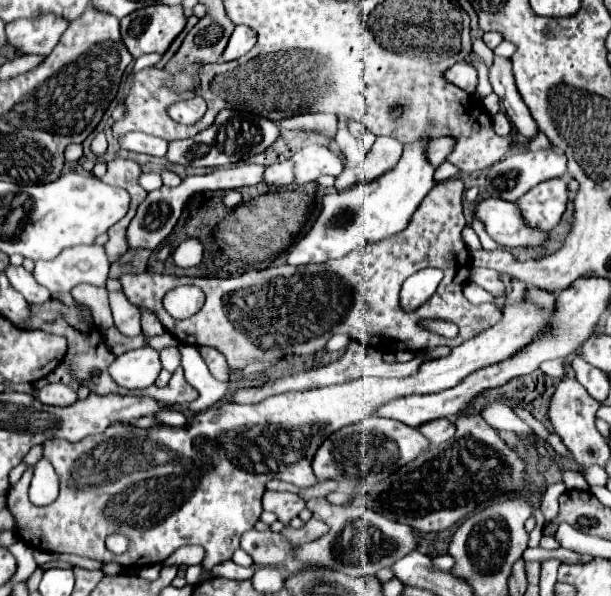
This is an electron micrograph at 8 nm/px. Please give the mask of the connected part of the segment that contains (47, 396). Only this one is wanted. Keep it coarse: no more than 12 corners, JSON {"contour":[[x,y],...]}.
{"contour":[[62,383],[42,385],[38,399],[46,405],[66,407],[76,391]]}

